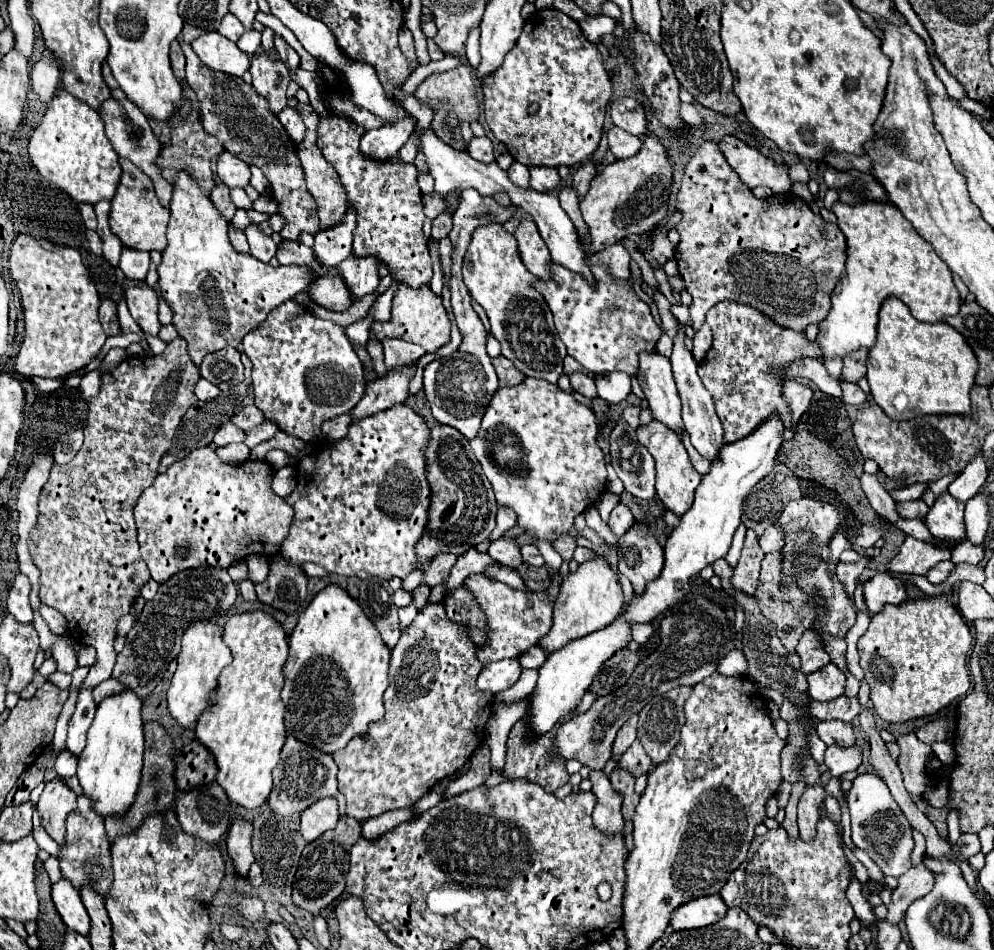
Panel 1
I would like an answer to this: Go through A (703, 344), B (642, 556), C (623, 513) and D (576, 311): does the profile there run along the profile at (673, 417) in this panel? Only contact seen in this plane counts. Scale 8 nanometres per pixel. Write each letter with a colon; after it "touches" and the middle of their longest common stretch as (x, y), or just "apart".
A: apart
B: apart
C: apart
D: touches (639, 359)

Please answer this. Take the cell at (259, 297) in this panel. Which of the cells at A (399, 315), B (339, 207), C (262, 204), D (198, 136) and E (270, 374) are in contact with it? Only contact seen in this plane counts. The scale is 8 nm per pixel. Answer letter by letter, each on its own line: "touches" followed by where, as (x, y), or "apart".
A: apart
B: apart
C: apart
D: touches (193, 182)
E: touches (264, 319)

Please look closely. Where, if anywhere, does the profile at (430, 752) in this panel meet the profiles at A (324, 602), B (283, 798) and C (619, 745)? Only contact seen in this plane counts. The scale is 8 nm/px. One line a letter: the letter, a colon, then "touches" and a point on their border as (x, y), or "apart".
A: touches (382, 705)
B: touches (336, 772)
C: apart

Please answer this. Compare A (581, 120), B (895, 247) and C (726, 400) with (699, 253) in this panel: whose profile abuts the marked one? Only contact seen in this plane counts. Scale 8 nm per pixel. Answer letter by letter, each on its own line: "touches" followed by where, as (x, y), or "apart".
A: apart
B: touches (843, 271)
C: touches (758, 309)

